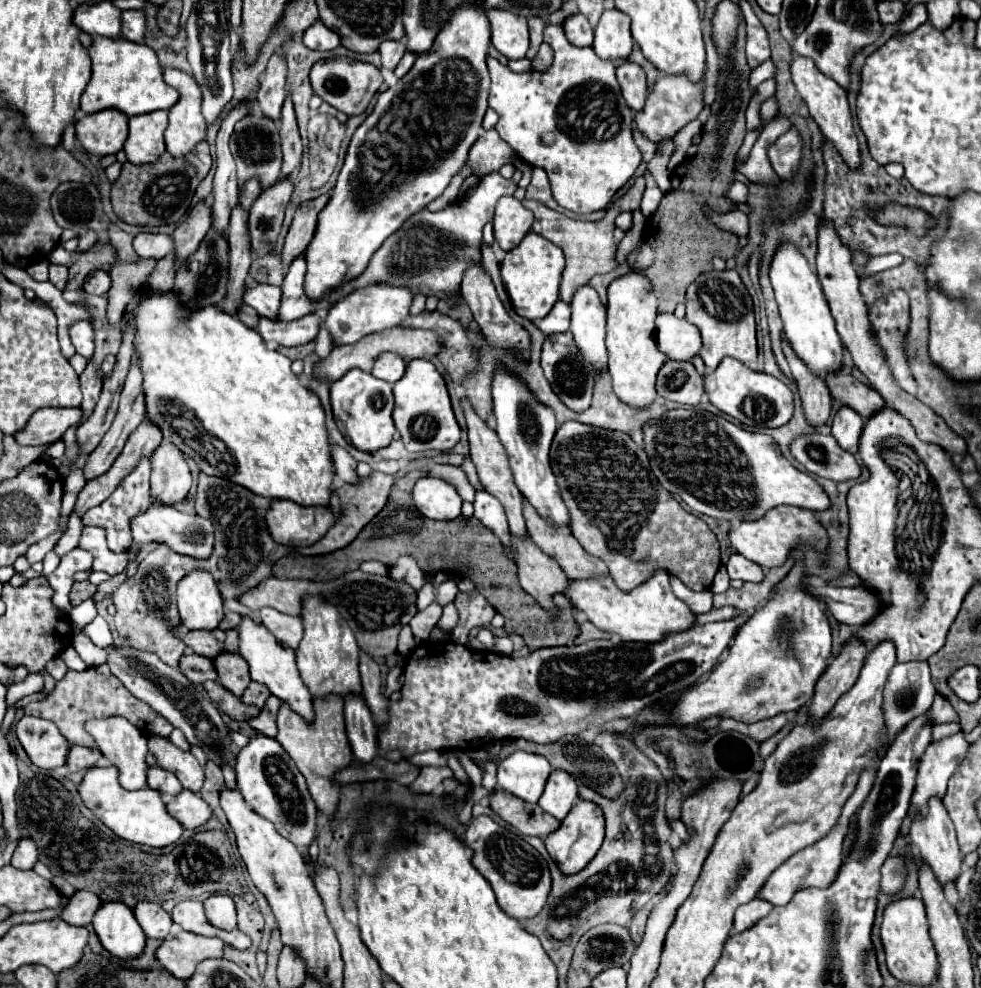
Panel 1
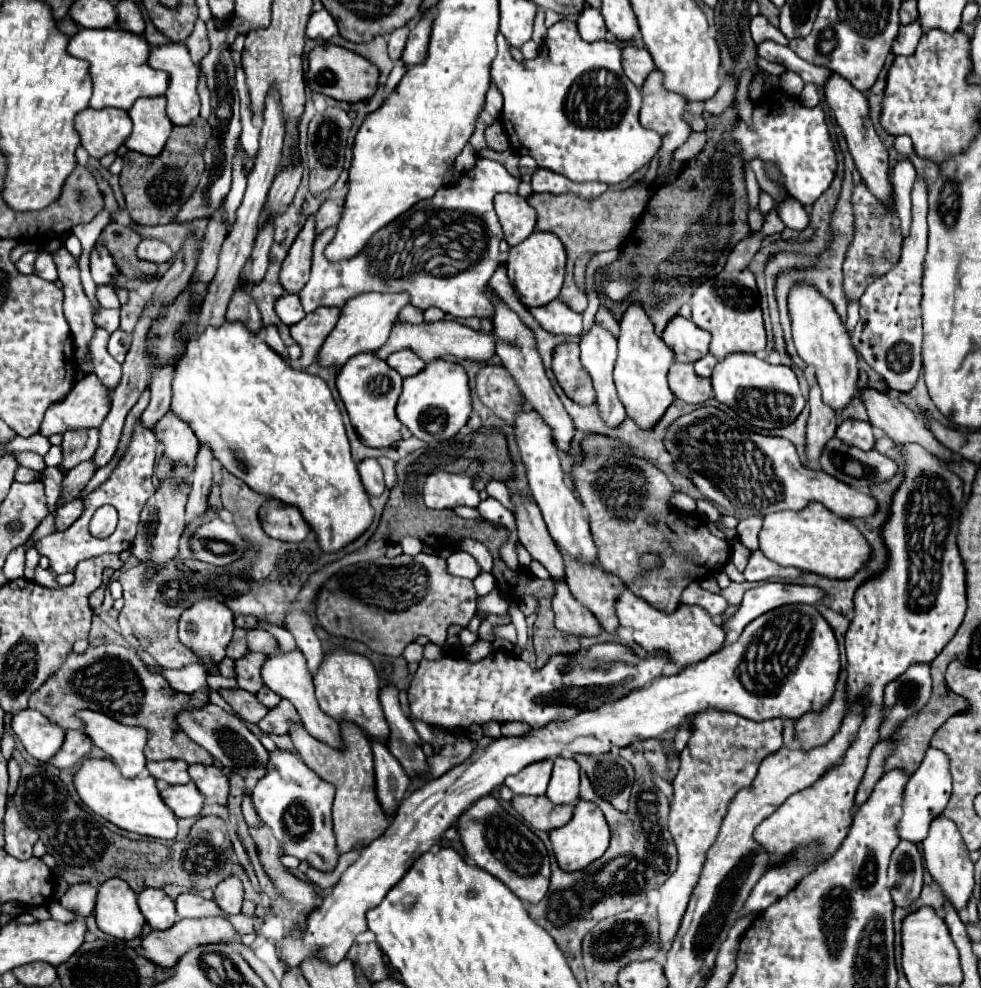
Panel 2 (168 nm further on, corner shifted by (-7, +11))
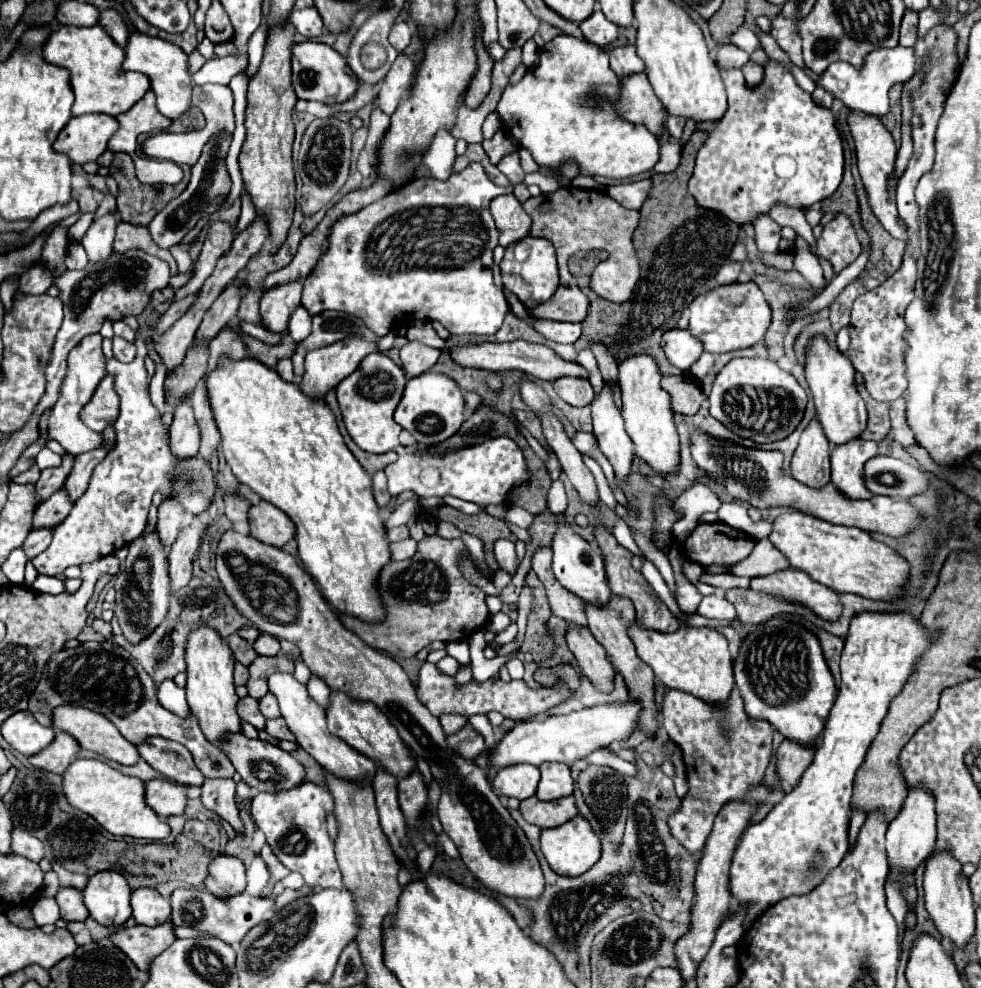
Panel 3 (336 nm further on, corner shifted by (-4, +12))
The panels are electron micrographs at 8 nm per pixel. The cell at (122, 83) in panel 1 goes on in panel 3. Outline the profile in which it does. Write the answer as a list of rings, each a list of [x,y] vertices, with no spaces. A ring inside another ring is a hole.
[[[60,27],[44,43],[44,59],[70,69],[70,83],[74,89],[74,107],[72,115],[84,113],[108,113],[120,115],[128,111],[144,93],[150,89],[150,79],[142,73],[122,71],[122,61],[126,51],[120,45],[114,45],[112,37],[100,27]]]

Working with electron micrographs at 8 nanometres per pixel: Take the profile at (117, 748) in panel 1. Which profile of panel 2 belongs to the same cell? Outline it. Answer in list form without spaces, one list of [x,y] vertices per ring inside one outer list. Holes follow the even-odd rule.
[[[79,710],[77,718],[83,720],[83,732],[89,736],[93,746],[101,748],[121,770],[123,776],[133,778],[145,772],[145,742],[147,732],[143,728],[131,728],[107,718],[93,710]]]

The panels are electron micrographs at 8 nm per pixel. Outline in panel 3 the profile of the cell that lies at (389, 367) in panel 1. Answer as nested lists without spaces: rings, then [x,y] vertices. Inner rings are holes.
[[[406,343],[400,349],[400,361],[402,361],[402,369],[406,375],[416,377],[426,373],[440,357],[440,349],[432,349],[428,345],[422,343]]]

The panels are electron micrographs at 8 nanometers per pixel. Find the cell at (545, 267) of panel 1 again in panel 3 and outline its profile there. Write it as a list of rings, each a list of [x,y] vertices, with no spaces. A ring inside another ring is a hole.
[[[524,237],[506,247],[506,255],[500,263],[502,281],[508,291],[512,291],[526,307],[534,309],[542,301],[550,299],[558,287],[558,267],[556,267],[556,251],[548,239],[538,237]]]

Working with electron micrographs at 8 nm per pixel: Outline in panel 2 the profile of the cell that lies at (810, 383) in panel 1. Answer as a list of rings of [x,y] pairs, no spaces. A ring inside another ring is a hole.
[[[811,386],[809,394],[809,422],[807,422],[807,440],[805,440],[805,452],[809,464],[817,464],[821,450],[825,448],[825,442],[829,442],[835,436],[837,428],[837,416],[835,412],[821,400],[819,386]]]

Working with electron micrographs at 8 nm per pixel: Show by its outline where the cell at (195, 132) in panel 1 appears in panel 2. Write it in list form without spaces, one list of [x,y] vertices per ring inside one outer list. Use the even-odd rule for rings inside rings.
[[[183,42],[175,44],[165,44],[165,46],[153,46],[151,52],[149,52],[149,58],[147,58],[149,66],[155,68],[155,70],[163,70],[169,74],[169,88],[165,92],[165,98],[167,98],[167,116],[173,124],[177,126],[185,126],[189,122],[193,122],[197,116],[199,116],[199,94],[197,94],[197,66],[193,64],[191,56],[189,56],[189,50]]]

